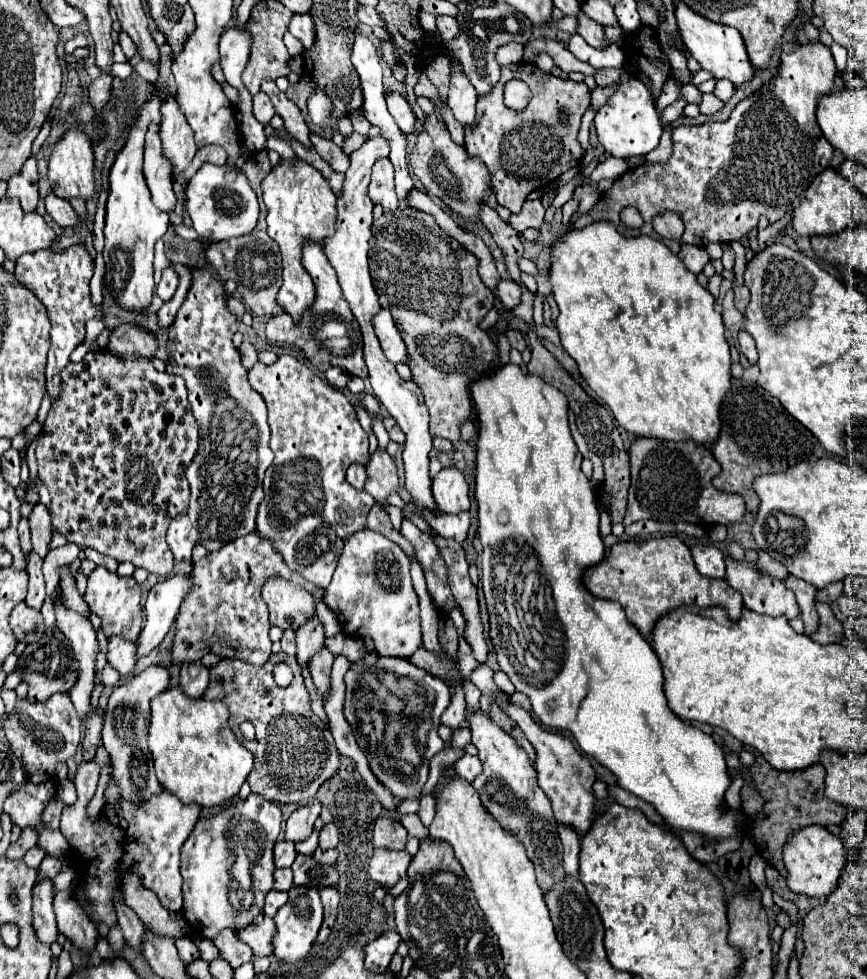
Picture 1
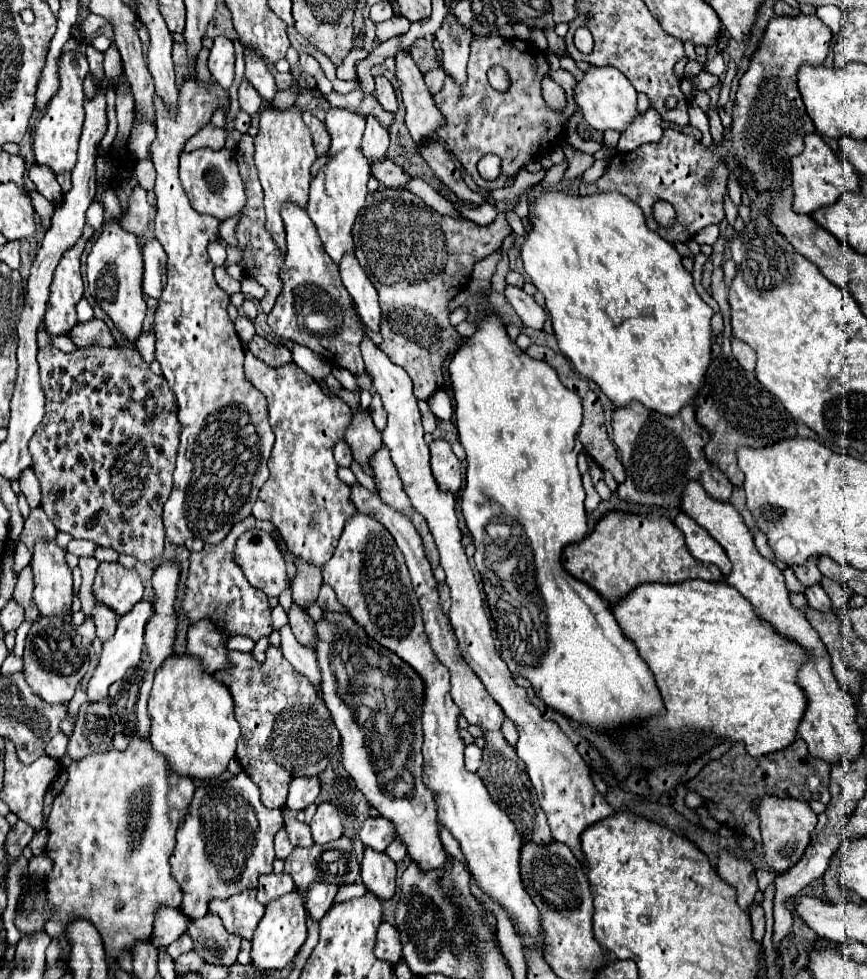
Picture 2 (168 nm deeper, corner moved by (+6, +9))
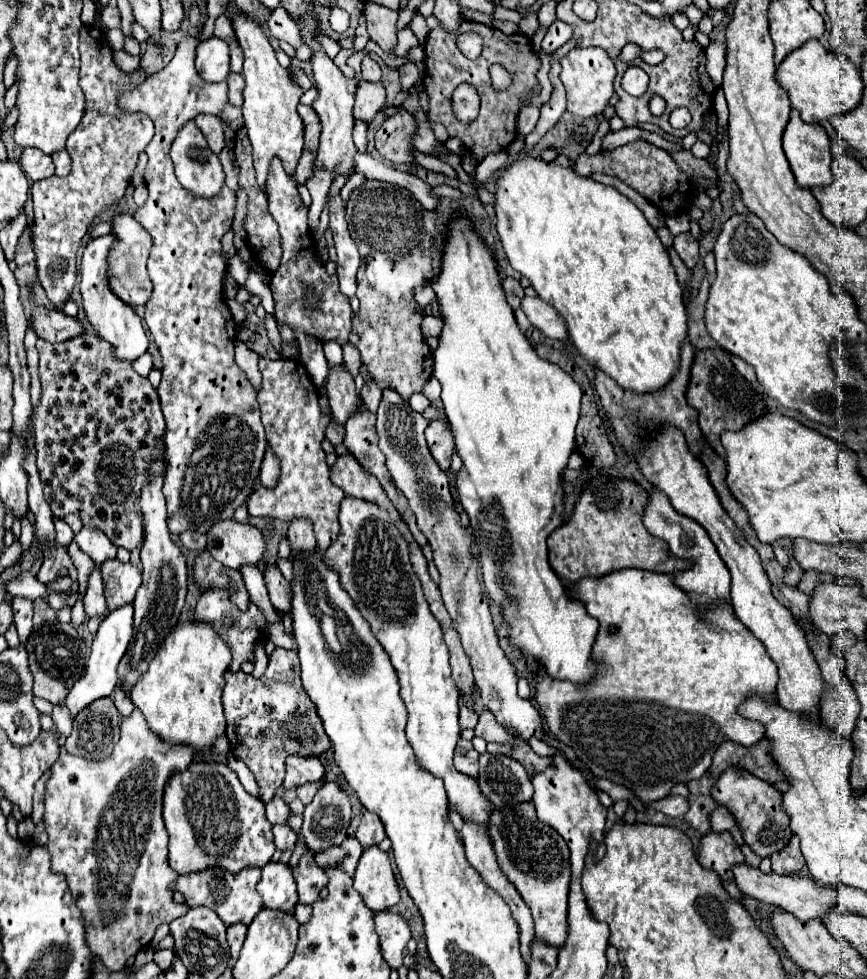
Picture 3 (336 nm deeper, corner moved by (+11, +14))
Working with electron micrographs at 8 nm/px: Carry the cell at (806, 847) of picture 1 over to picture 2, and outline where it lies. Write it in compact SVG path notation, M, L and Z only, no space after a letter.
M765 797L759 805L759 819L761 819L761 837L763 837L763 851L767 865L777 871L785 873L797 865L803 857L805 849L811 843L813 829L817 825L817 815L811 811L807 801L781 801L777 797Z

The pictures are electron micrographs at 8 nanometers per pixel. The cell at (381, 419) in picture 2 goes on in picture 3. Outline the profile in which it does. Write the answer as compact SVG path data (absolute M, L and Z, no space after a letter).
M366 380L364 386L362 386L362 390L360 390L360 398L366 402L366 406L368 406L370 412L376 412L378 404L382 400L382 390L376 386L374 380Z

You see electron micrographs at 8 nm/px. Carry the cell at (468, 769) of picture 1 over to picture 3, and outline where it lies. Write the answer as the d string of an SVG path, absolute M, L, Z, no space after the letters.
M458 740L456 752L454 752L454 766L458 772L466 776L478 776L478 752L474 750L472 742L468 740Z

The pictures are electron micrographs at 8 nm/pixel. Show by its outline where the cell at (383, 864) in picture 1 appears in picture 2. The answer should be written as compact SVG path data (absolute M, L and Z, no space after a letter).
M365 847L361 859L363 885L379 899L389 899L395 893L395 861L387 853L377 853Z

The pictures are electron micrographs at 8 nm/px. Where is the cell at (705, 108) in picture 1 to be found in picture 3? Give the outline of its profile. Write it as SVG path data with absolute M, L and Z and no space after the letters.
M712 40L710 46L706 48L706 58L708 58L708 74L712 76L712 82L716 86L722 84L722 70L724 70L724 54L726 46L720 40Z

